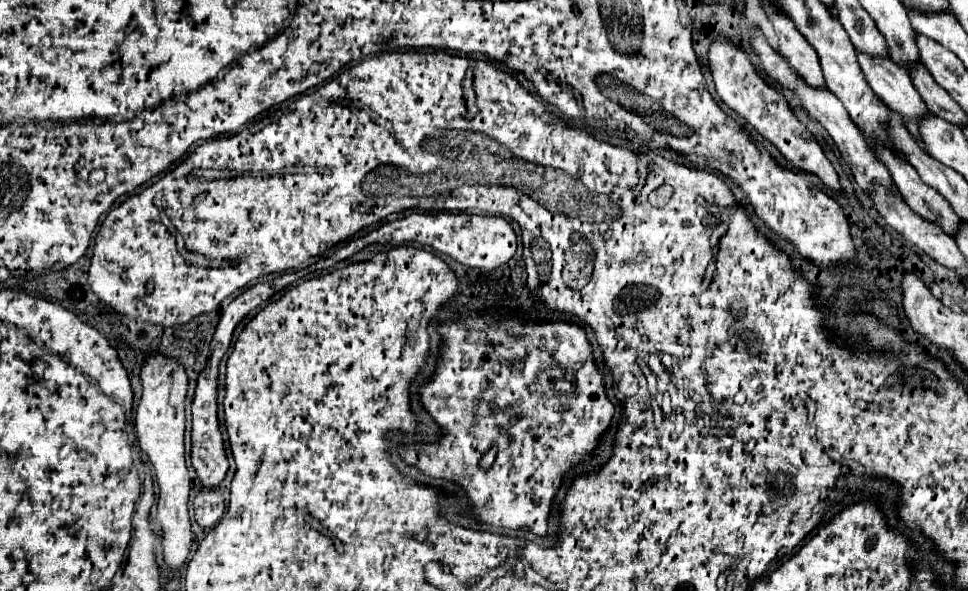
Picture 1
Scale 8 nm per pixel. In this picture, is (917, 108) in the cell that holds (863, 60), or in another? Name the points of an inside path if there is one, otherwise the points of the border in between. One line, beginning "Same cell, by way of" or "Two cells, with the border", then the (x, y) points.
Same cell, by way of (893, 95)

